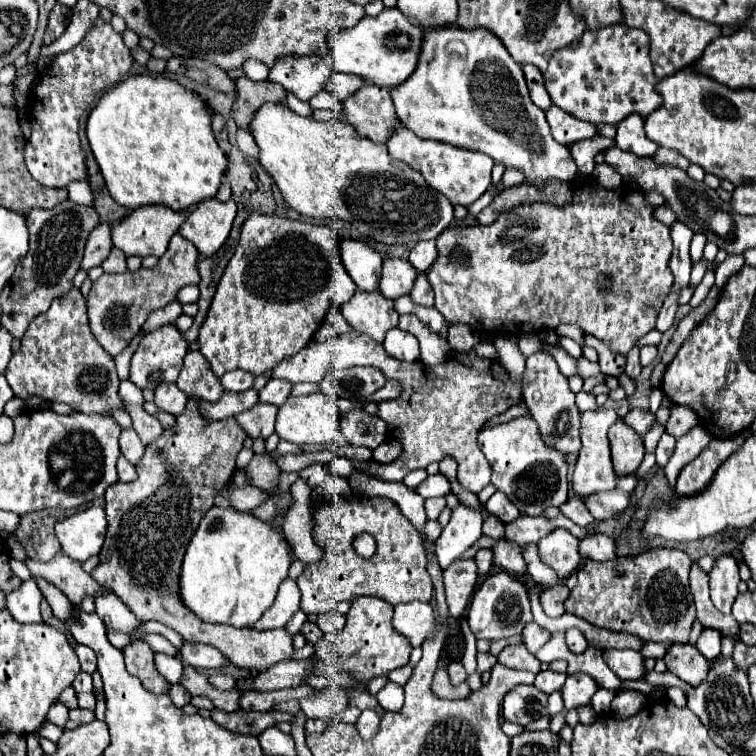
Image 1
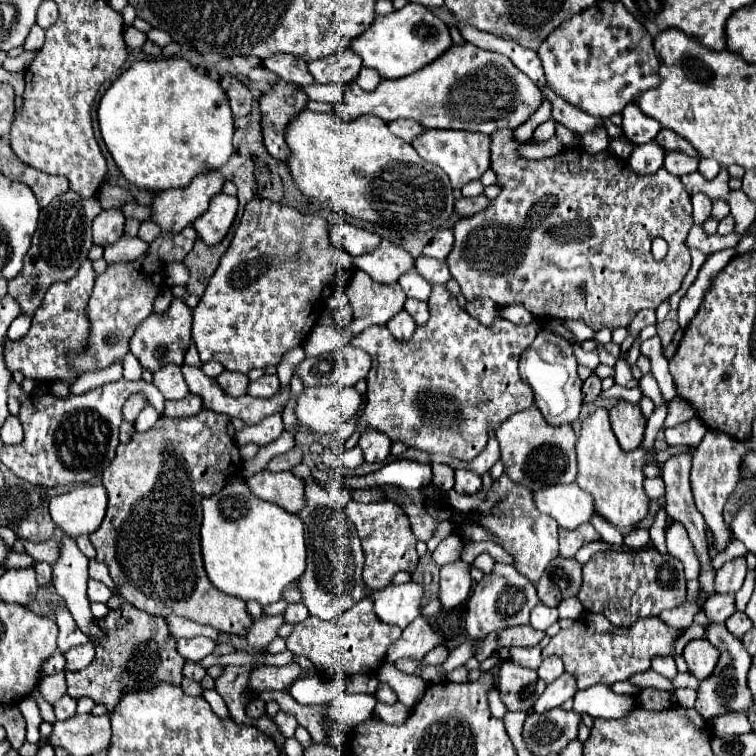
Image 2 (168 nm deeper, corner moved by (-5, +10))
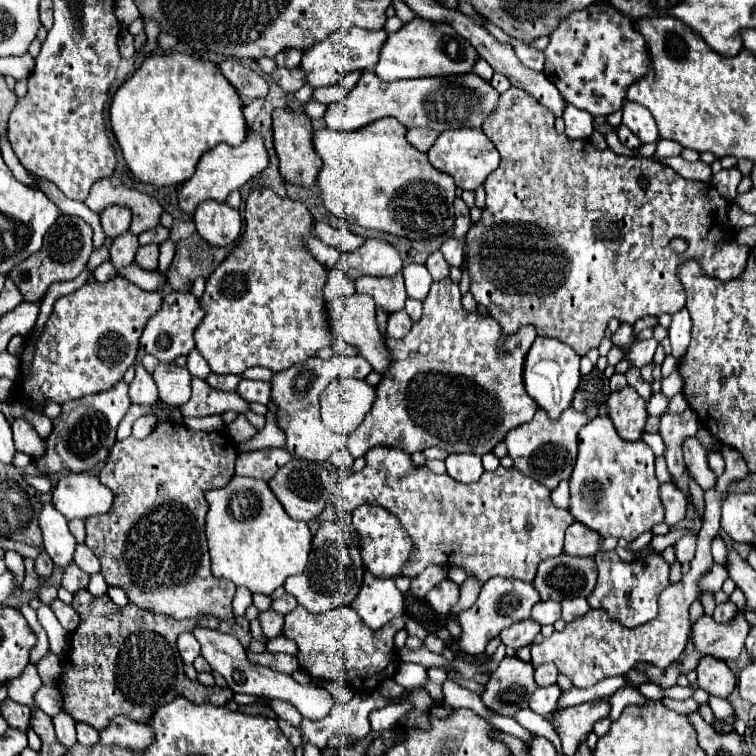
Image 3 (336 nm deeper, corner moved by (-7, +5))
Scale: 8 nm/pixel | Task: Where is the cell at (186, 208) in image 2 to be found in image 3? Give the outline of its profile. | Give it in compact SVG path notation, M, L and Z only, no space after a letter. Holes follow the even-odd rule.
M247 134L247 138L231 148L231 146L215 146L213 150L209 150L209 154L205 154L201 158L201 162L197 164L197 170L193 174L193 178L189 182L185 182L185 186L179 188L179 208L193 216L199 208L201 202L205 200L217 200L217 202L225 202L225 198L229 196L229 192L243 188L253 176L257 176L261 170L265 170L265 166L269 164L267 158L267 150L263 146L263 138L255 136L255 134Z

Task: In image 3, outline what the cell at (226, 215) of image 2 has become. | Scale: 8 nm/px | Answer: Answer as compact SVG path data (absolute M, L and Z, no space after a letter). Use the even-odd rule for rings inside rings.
M203 202L193 220L201 238L207 240L211 246L229 246L241 234L239 210L227 204Z

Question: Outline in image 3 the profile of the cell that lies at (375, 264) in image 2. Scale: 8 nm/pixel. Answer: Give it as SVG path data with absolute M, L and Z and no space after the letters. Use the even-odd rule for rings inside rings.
M375 238L349 254L341 254L337 268L351 280L361 276L393 276L403 270L403 260L389 242Z

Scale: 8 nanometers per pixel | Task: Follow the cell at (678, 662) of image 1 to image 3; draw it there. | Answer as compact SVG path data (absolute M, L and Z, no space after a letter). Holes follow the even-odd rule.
M701 656L695 672L697 672L697 684L709 694L721 698L727 698L737 682L725 660L717 660L715 656Z

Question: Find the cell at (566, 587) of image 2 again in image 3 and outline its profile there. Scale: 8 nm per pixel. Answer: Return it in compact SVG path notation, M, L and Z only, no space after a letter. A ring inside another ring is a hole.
M559 554L539 564L533 580L541 600L561 602L565 598L589 596L597 580L597 566L593 558L573 558Z

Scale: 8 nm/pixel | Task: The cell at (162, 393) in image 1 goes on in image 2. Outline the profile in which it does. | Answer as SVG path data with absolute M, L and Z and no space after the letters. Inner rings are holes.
M163 365L163 369L157 369L153 373L153 385L165 399L183 399L189 393L179 365Z

